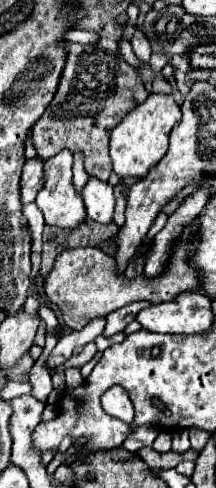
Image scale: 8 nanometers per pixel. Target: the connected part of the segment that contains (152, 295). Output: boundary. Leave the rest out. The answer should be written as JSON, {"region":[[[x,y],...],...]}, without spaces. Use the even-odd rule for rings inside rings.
{"region":[[[190,224],[184,230],[184,234],[180,236],[180,242],[174,250],[168,270],[162,276],[152,278],[152,280],[146,280],[144,276],[136,276],[132,280],[126,276],[116,276],[114,274],[116,264],[114,264],[112,256],[104,254],[100,248],[64,250],[56,256],[52,270],[44,278],[46,298],[62,310],[62,318],[64,318],[66,326],[72,330],[82,330],[92,318],[108,316],[112,310],[118,310],[136,300],[150,300],[152,304],[168,302],[174,296],[178,296],[180,292],[196,290],[196,286],[198,286],[196,272],[186,264],[192,250],[194,250],[194,244],[192,244],[192,224]]]}

